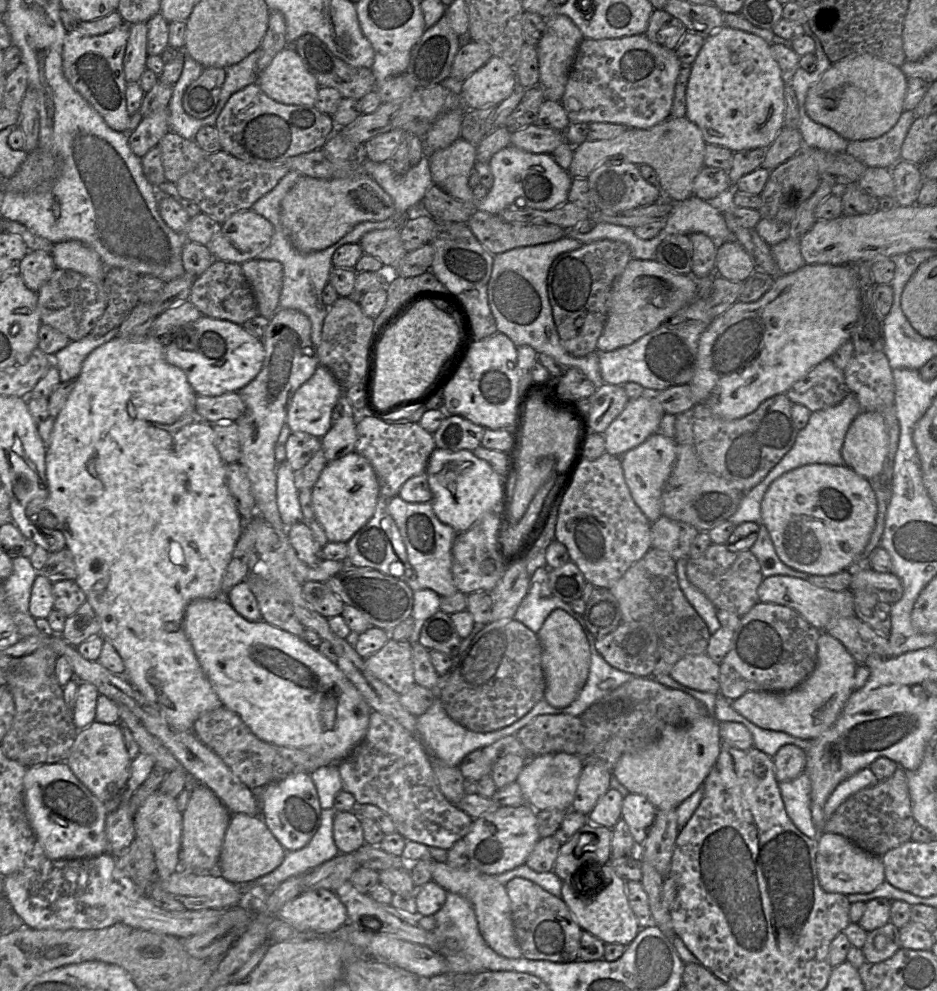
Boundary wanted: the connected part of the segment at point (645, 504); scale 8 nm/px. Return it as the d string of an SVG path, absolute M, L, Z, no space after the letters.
M658 431L621 456L623 475L631 496L651 523L662 516L662 490L675 464L676 445L675 440L665 437Z

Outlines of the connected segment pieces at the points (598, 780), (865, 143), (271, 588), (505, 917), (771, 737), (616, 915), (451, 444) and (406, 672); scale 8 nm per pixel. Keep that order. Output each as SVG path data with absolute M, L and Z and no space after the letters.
M585 765L578 780L572 810L588 816L598 800L610 789L611 776L612 772L603 765Z
M904 110L895 126L886 134L869 140L849 141L846 152L861 161L867 167L892 168L901 159L902 145L915 120L912 110Z
M251 573L244 581L257 600L261 619L304 640L305 627L295 616L291 597L281 584L269 582Z
M435 861L432 863L432 880L447 892L459 894L471 903L479 931L486 944L500 956L517 959L523 956L515 936L511 917L511 902L506 886L502 885L495 876L483 873L471 865L453 868L446 862Z
M746 722L745 726L753 736L753 746L763 751L771 758L786 744L796 745L804 751L810 746L811 740L797 738L781 731L763 729L750 722Z
M609 861L603 865L593 864L591 870L593 869L597 869L597 874L593 874L591 878L583 880L581 885L583 890L588 891L589 897L577 897L575 899L574 883L569 878L562 881L562 900L568 906L582 930L597 937L604 944L617 943L627 946L636 937L641 928L629 905L626 881L615 872L610 866Z
M448 415L433 433L435 445L452 452L473 451L481 445L485 429L462 416Z
M390 638L382 649L364 658L367 669L399 695L413 686L412 644Z

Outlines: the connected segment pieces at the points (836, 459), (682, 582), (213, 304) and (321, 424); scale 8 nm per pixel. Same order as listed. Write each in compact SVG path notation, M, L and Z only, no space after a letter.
M849 393L836 406L812 412L806 427L798 431L792 448L773 467L763 481L770 485L783 474L804 465L844 465L841 454L844 439L851 423L861 412L859 402L853 393Z
M688 557L680 558L676 561L678 583L688 602L705 621L710 634L713 635L721 627L716 615L717 609L712 602L688 580L686 575L687 561Z
M215 260L201 276L196 278L189 300L201 312L202 316L230 321L241 326L259 315L253 290L241 265L237 263Z
M319 365L314 374L295 391L288 403L286 423L291 431L307 433L321 439L333 424L333 407L345 390L327 368Z

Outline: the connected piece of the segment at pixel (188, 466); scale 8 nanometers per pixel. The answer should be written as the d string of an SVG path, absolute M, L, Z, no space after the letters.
M151 335L133 340L116 337L96 348L83 362L73 390L55 417L51 441L46 449L48 496L32 500L27 507L29 518L30 514L37 512L41 516L43 511L49 511L56 517L56 529L63 533L66 547L74 557L77 571L75 581L98 616L103 640L108 640L121 656L125 665L126 679L159 711L173 729L190 732L194 722L203 713L222 706L222 702L202 670L185 634L183 626L185 609L195 599L221 596L223 576L241 536L244 523L227 484L227 464L216 448L213 424L196 411L196 398L197 394L185 372L166 361L165 346Z

